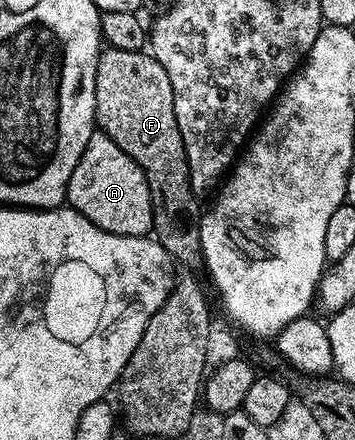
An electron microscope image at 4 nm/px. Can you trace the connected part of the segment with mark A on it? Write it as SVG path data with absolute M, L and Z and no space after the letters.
M102 132L92 134L73 176L69 176L67 202L71 209L81 212L95 226L111 234L142 238L153 230L153 208L149 184L143 170L109 136Z

